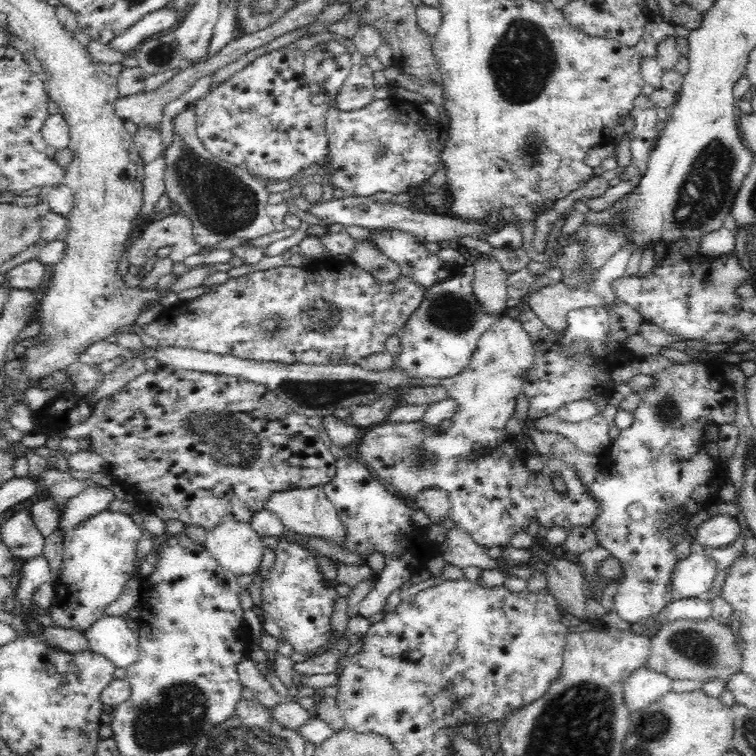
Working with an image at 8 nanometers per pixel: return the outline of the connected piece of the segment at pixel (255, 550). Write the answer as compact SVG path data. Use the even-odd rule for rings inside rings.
M236 520L222 522L218 526L214 526L214 528L210 528L207 531L203 545L218 561L220 568L226 569L236 576L252 574L259 570L265 547L262 537L250 526L250 523L238 522Z

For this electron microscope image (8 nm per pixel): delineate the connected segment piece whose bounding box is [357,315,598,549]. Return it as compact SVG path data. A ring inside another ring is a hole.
M506 315L494 320L494 324L482 333L474 354L468 366L456 376L442 379L440 384L446 388L446 396L456 400L458 411L454 412L451 423L445 429L438 431L422 421L388 422L370 427L357 444L358 460L381 483L389 487L402 499L412 502L421 490L426 488L441 488L448 493L452 511L451 518L458 527L469 532L476 544L489 549L492 546L506 546L514 534L527 530L528 525L537 518L539 526L549 529L552 526L574 528L588 526L598 516L598 501L590 493L588 485L582 483L576 469L566 461L554 455L547 456L540 472L534 473L526 466L525 448L520 437L510 435L506 431L508 422L518 410L517 396L522 392L528 370L533 365L536 349L530 333L518 320ZM559 472L566 490L557 492L552 485L550 476Z

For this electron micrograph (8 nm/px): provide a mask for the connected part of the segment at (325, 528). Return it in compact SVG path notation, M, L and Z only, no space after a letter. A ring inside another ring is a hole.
M322 487L294 488L284 492L274 492L268 496L264 508L274 513L282 521L286 530L302 536L324 538L329 542L346 540L346 527Z

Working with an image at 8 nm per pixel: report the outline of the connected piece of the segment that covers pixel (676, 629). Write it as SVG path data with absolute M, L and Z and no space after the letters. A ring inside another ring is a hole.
M712 616L706 620L674 620L651 638L646 667L671 680L696 680L702 684L715 679L727 682L742 669L742 646L736 642L732 628L719 624Z

